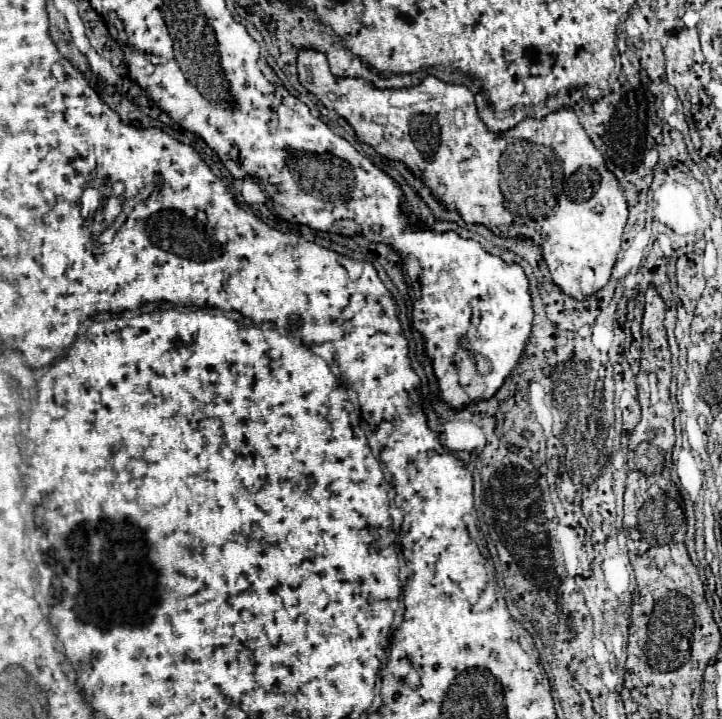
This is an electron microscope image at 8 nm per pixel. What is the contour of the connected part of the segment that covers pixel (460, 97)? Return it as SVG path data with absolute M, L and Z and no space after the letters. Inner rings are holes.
M310 49L298 55L298 77L326 109L334 109L352 125L360 141L374 147L378 155L404 163L432 191L434 199L448 211L458 211L468 225L484 225L502 237L510 235L510 239L532 239L542 251L554 285L558 285L564 295L584 301L606 287L620 251L628 205L618 189L616 177L606 169L602 155L584 133L574 111L562 109L546 115L544 121L526 119L514 129L494 135L480 121L474 95L464 85L450 85L436 77L426 77L420 85L402 91L402 105L394 105L392 91L380 91L362 79L334 77L326 57ZM558 173L562 173L562 181L556 181Z

